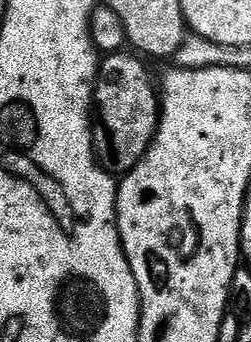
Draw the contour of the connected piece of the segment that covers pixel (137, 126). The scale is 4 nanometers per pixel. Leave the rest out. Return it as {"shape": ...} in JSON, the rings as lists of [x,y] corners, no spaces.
{"shape":[[[130,51],[103,56],[98,67],[98,79],[94,82],[94,155],[99,165],[109,167],[118,175],[125,175],[138,166],[138,161],[154,142],[154,133],[158,129],[160,93],[156,88],[156,77],[150,74],[145,63],[141,56]]]}

